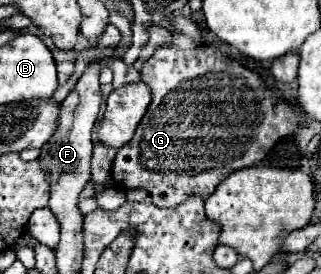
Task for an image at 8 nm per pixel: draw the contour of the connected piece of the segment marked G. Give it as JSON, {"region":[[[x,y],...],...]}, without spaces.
{"region":[[[197,46],[193,50],[159,48],[155,56],[145,62],[141,80],[151,86],[153,100],[131,142],[117,150],[111,176],[123,190],[145,188],[153,204],[161,204],[159,208],[173,208],[193,194],[207,200],[223,178],[261,162],[279,140],[295,136],[303,122],[301,108],[293,108],[289,100],[275,100],[263,86],[259,74],[227,58],[215,46]]]}

